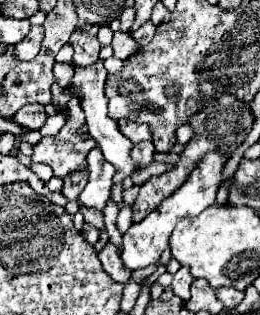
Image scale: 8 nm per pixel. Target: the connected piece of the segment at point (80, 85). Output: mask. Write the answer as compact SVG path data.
M96 60L92 66L86 66L86 68L80 68L80 66L74 66L74 76L68 84L68 90L80 98L80 106L86 114L86 124L90 128L90 136L96 140L98 148L102 150L104 158L116 168L116 174L114 174L114 184L122 184L124 178L132 176L134 172L140 170L140 166L130 158L130 150L134 148L134 144L118 130L118 122L112 120L108 116L108 100L106 100L106 94L104 94L104 82L106 82L106 68L102 64L102 60Z

